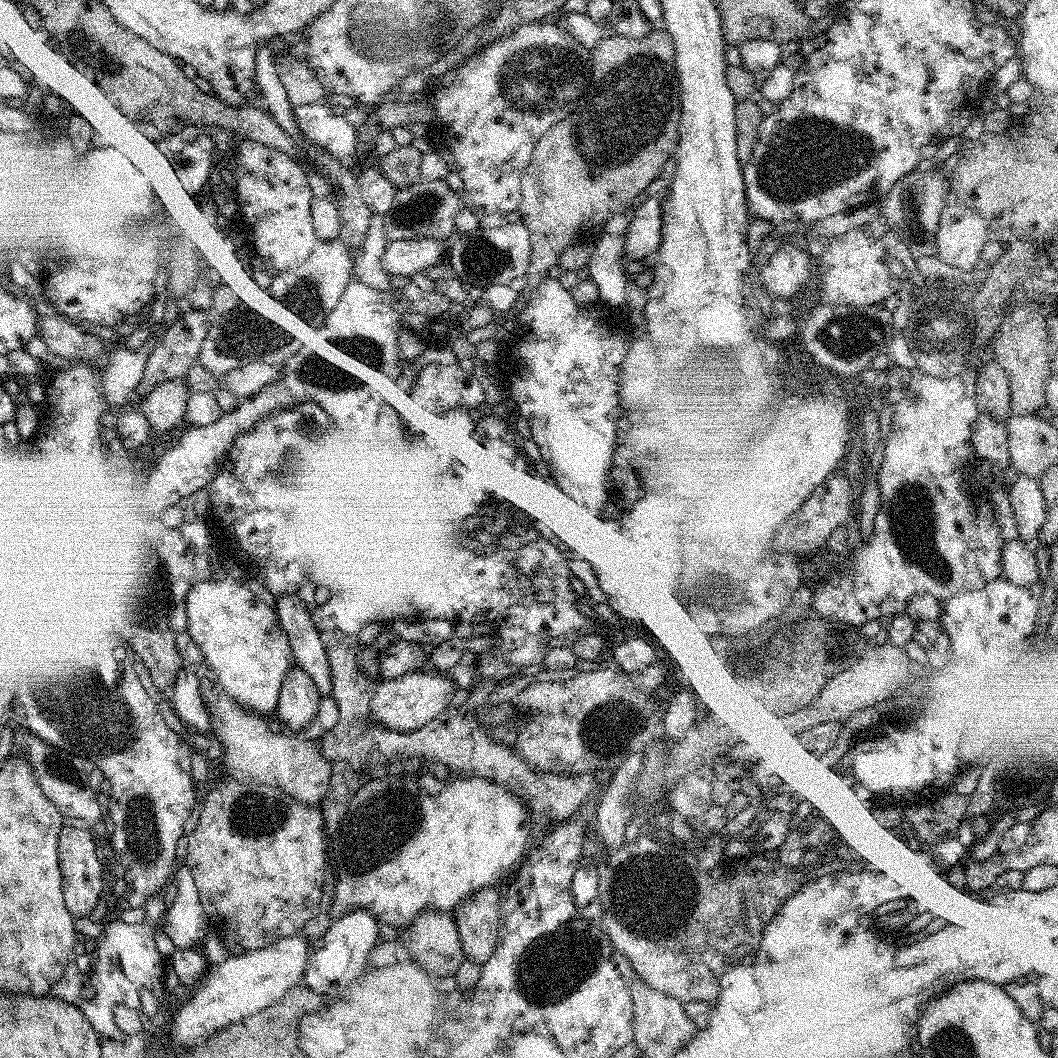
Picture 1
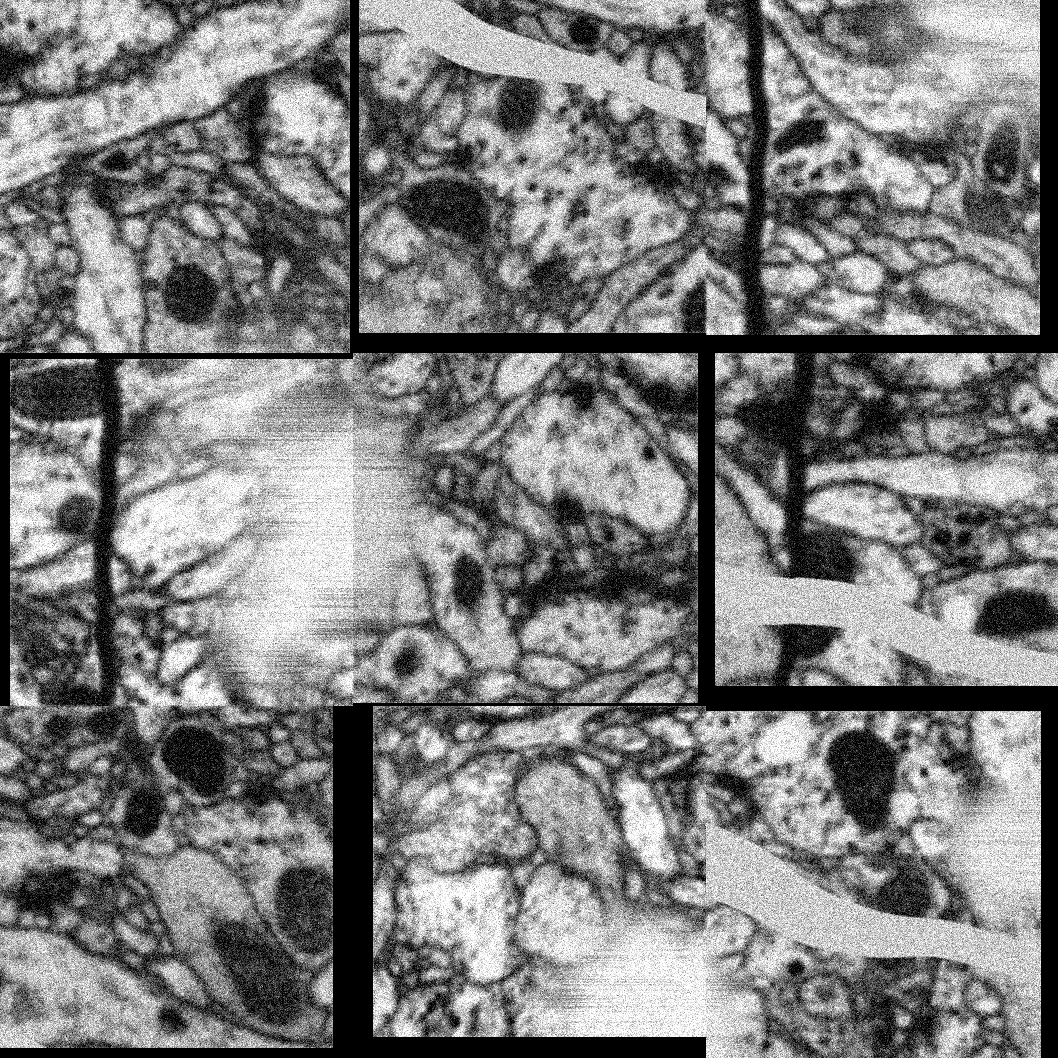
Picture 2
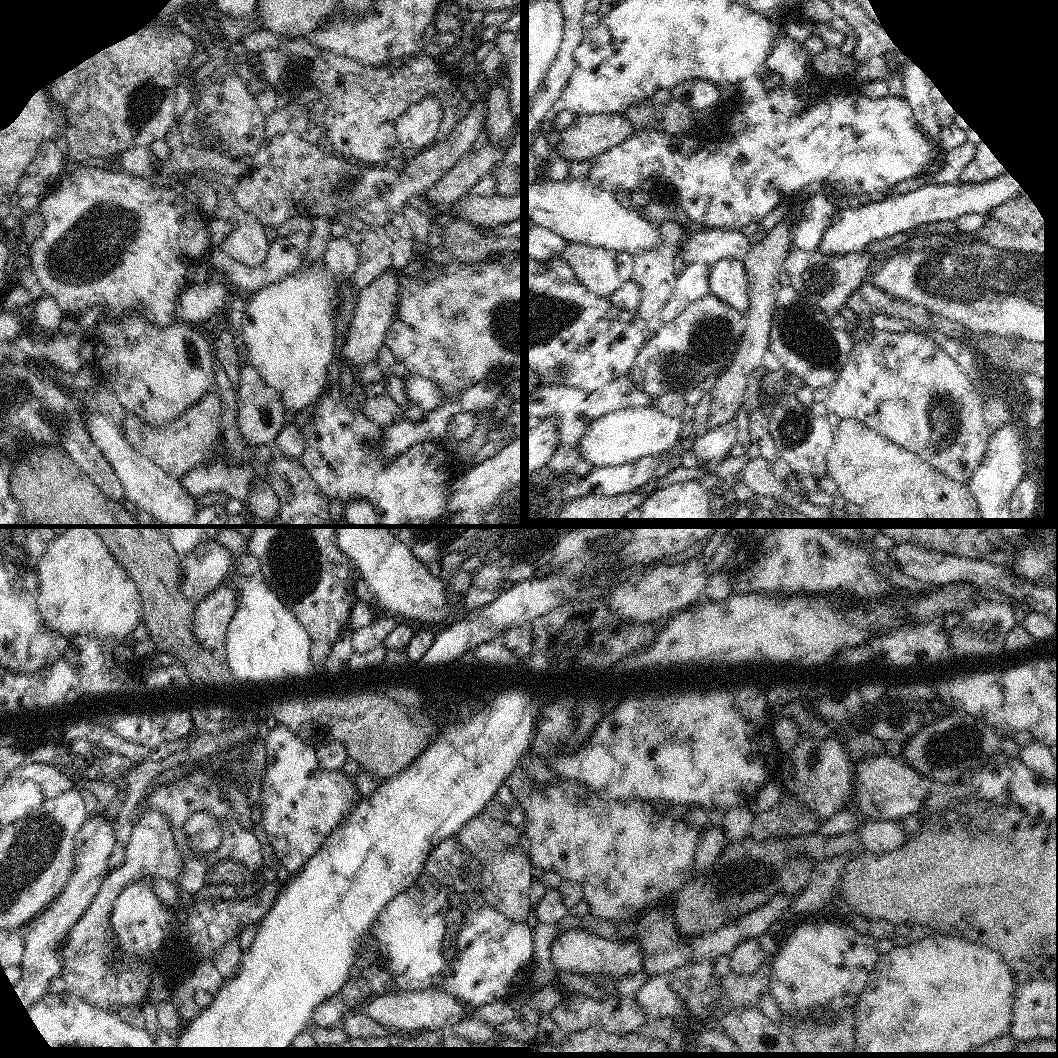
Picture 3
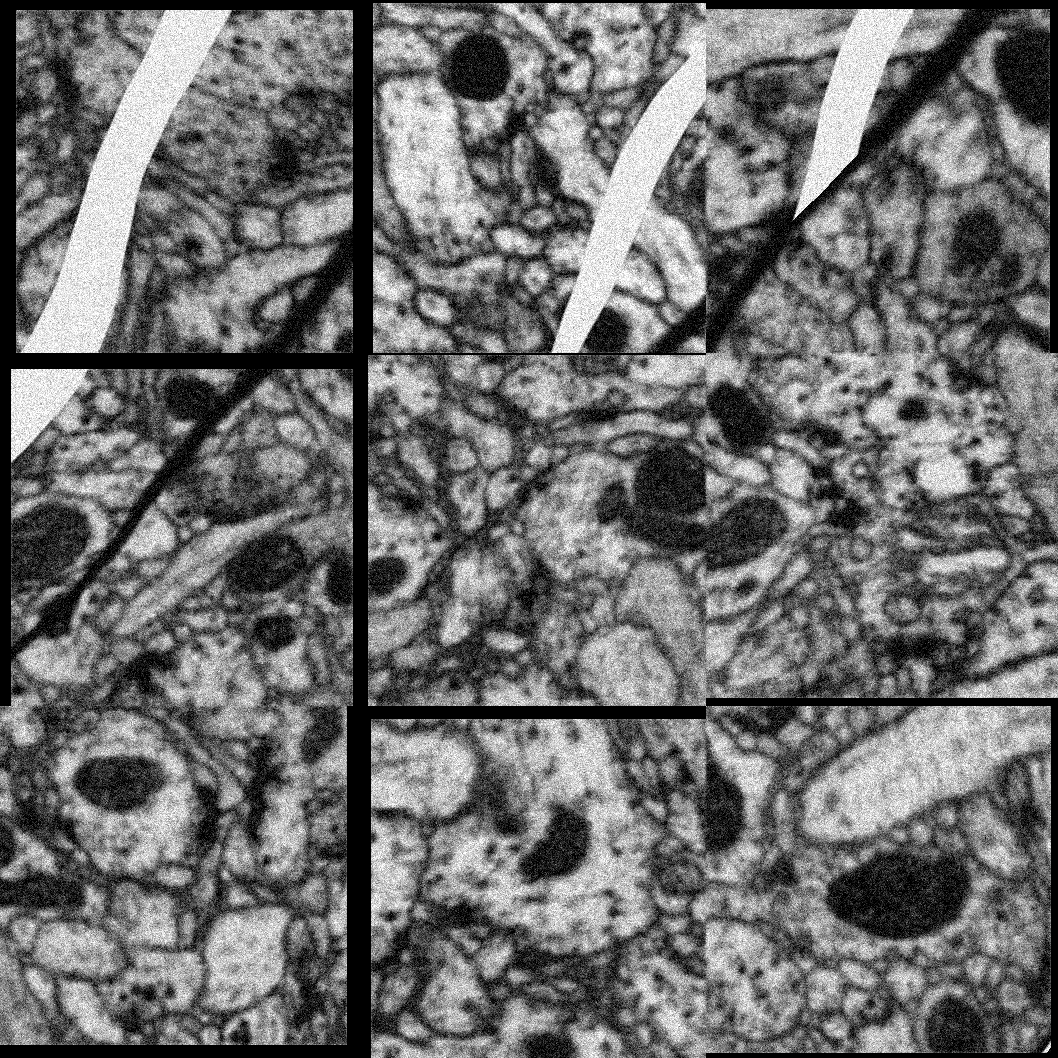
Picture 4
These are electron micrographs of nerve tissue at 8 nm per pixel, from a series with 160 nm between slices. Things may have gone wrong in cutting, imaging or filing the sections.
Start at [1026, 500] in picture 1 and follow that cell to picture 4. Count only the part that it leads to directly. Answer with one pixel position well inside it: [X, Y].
[894, 198]

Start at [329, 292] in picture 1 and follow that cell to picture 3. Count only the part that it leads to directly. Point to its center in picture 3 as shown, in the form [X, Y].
[580, 210]

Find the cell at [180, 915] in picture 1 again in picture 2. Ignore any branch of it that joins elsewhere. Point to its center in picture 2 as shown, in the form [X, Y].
[664, 727]

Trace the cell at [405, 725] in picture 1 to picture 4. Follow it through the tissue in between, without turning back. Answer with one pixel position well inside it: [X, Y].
[563, 137]

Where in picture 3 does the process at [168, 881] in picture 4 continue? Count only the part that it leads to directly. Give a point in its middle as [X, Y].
[196, 304]

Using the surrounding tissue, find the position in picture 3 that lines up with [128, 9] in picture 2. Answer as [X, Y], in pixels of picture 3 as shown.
[222, 907]

